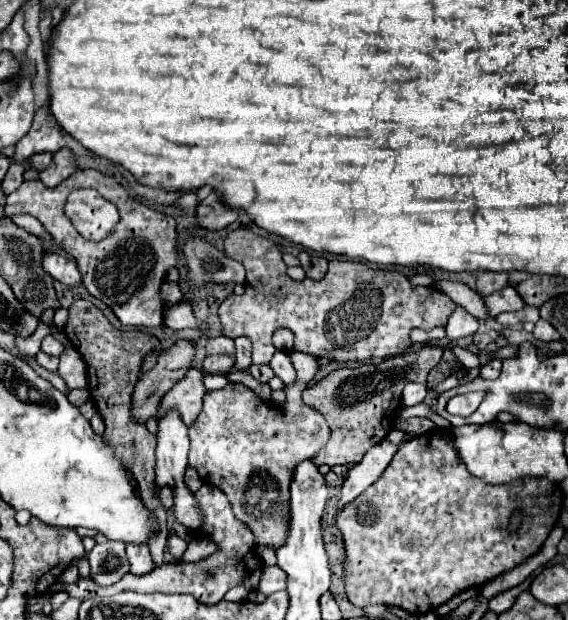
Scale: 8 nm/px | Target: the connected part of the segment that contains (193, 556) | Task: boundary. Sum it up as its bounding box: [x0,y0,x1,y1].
[183,538,218,562]

